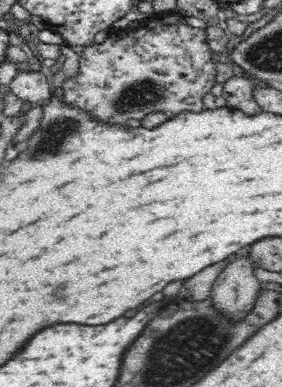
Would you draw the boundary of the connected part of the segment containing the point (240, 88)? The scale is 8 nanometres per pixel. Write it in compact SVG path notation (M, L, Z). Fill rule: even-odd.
M240 73L237 77L223 83L222 96L227 106L243 110L247 114L259 112L259 105L255 102L254 90L258 87L257 81Z

